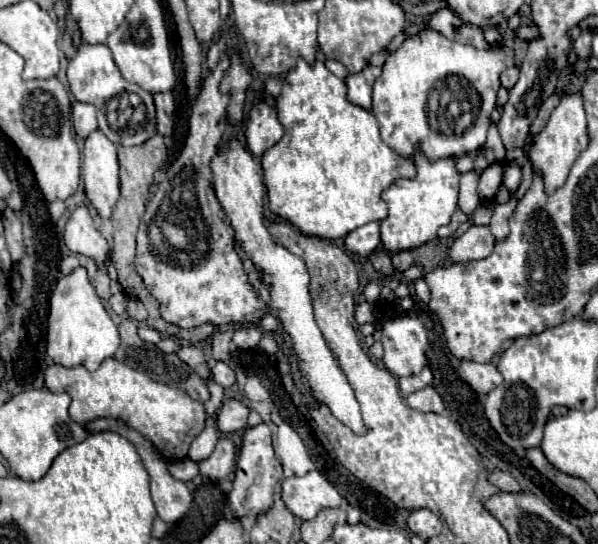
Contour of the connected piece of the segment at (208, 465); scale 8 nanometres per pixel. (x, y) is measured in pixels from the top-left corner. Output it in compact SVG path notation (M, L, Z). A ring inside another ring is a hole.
M222 437L218 439L210 457L200 461L200 473L212 481L222 481L230 475L236 463L236 447L232 439Z

